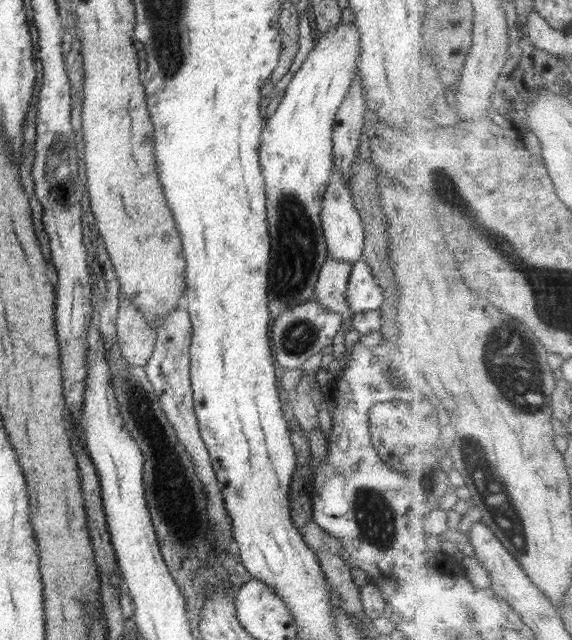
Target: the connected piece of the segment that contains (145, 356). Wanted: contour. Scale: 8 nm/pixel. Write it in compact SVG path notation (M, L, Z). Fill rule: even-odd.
M120 298L116 333L122 356L131 366L145 367L156 344L156 331L147 324L139 308L129 298Z

